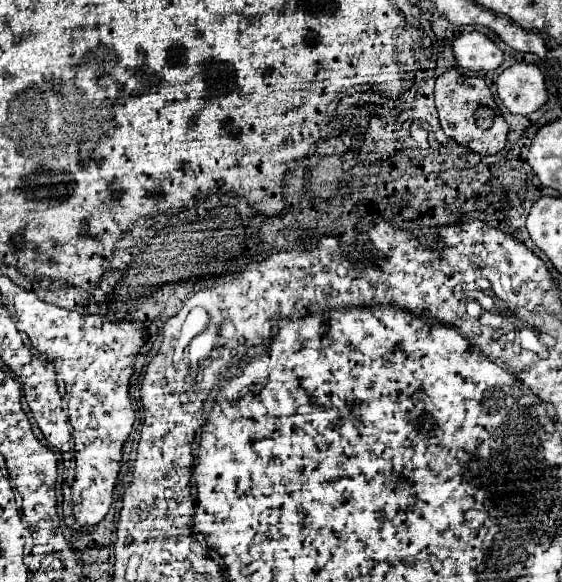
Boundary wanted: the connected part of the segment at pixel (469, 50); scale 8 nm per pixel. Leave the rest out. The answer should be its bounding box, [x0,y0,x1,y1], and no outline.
[453,32,503,72]

